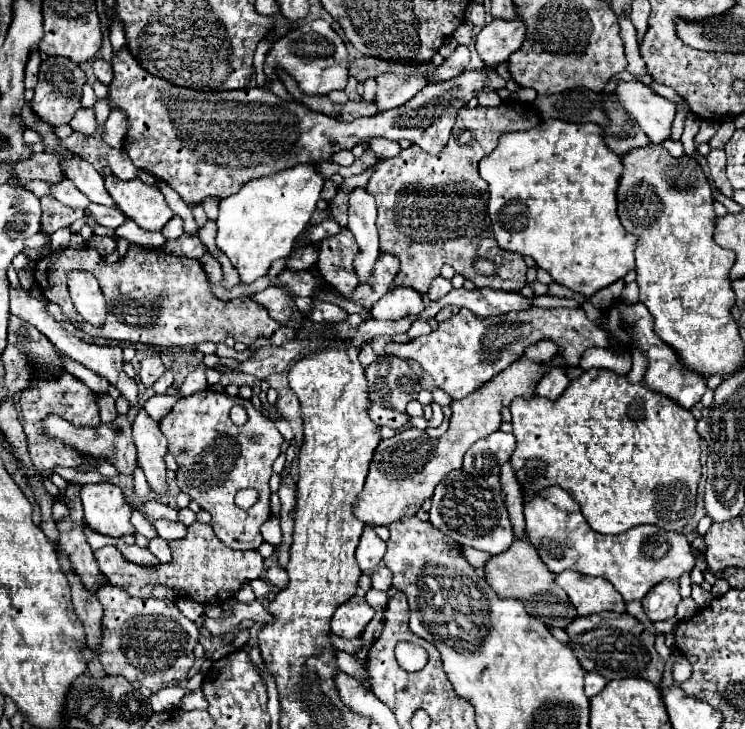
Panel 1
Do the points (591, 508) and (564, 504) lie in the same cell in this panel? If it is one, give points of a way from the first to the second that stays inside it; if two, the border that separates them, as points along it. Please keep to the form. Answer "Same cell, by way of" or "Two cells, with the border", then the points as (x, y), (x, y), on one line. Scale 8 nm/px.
Two cells, with the border (540, 491), (554, 485), (564, 489), (578, 503), (580, 511), (587, 519), (590, 527), (594, 531), (603, 534)

